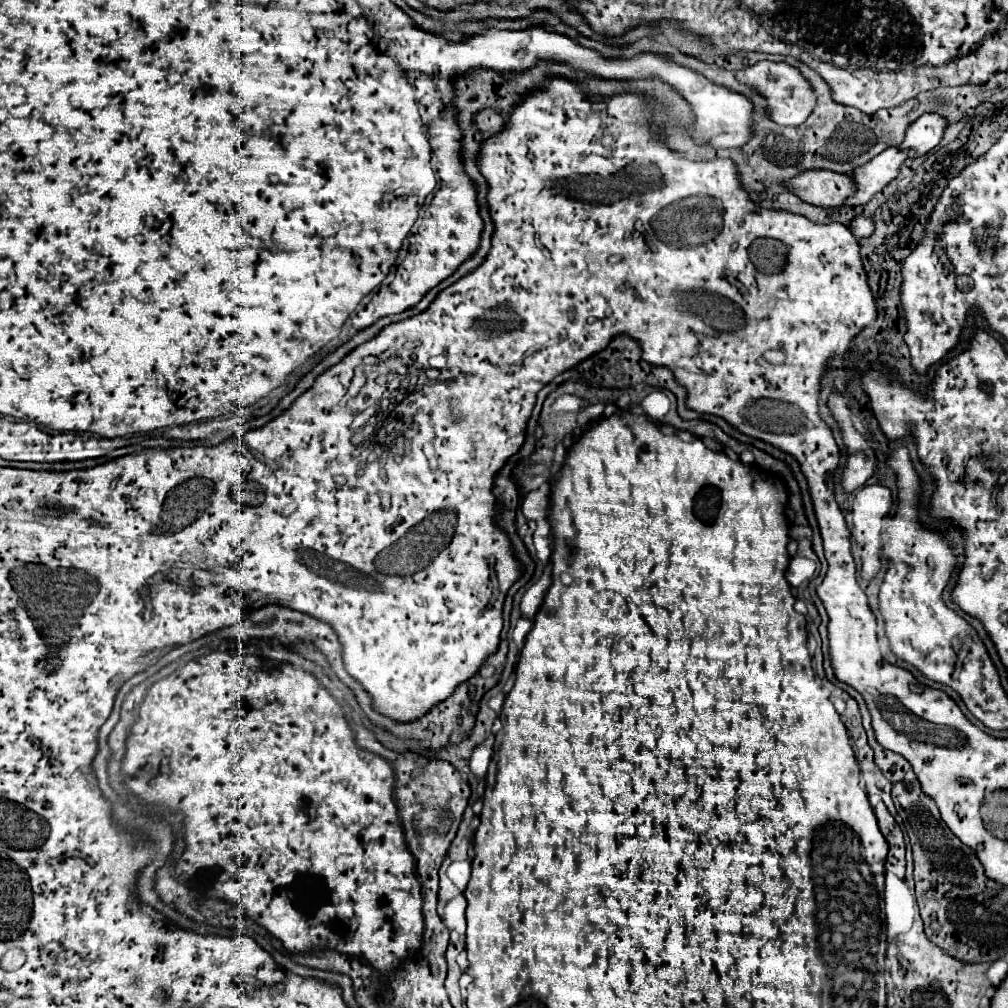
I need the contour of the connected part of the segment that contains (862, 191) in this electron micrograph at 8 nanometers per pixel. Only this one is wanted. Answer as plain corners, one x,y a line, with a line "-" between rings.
887,148
877,158
873,158
869,164
857,168
853,172
853,178
857,182
857,192
853,198
849,198
845,204
849,206
861,206
867,204
875,194
879,194
891,180
897,178
901,164
907,160
909,152
901,148

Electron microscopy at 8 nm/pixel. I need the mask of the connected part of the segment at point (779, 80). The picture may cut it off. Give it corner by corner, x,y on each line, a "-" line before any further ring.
757,62
755,66
739,70
737,78
739,82
755,86
763,96
767,96
771,120
781,126
801,126
813,114
813,108
817,104
817,96
809,80
787,62

